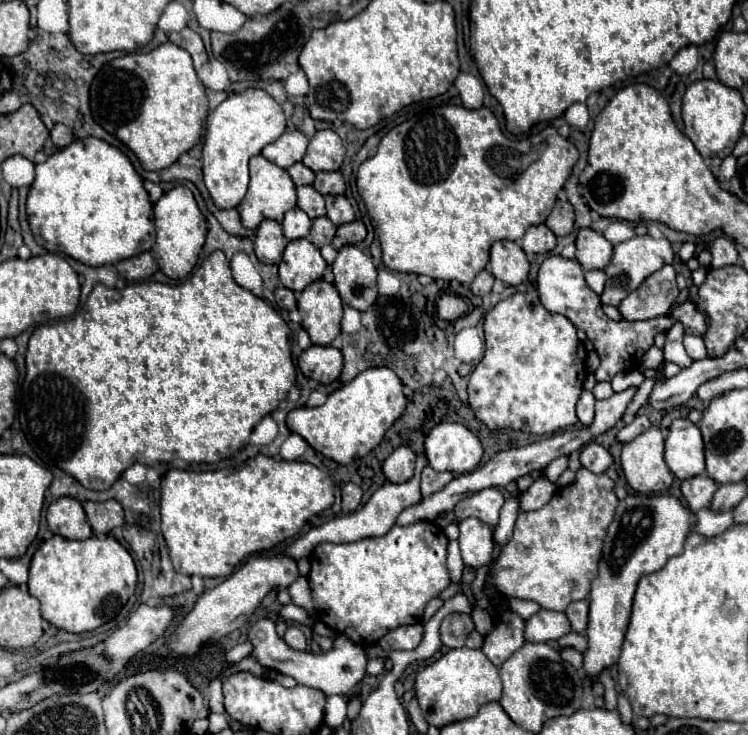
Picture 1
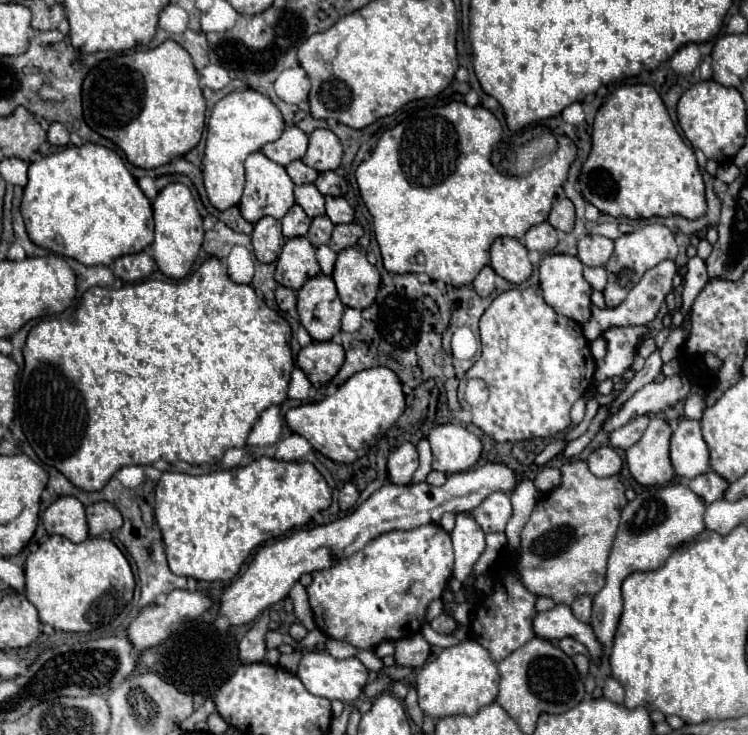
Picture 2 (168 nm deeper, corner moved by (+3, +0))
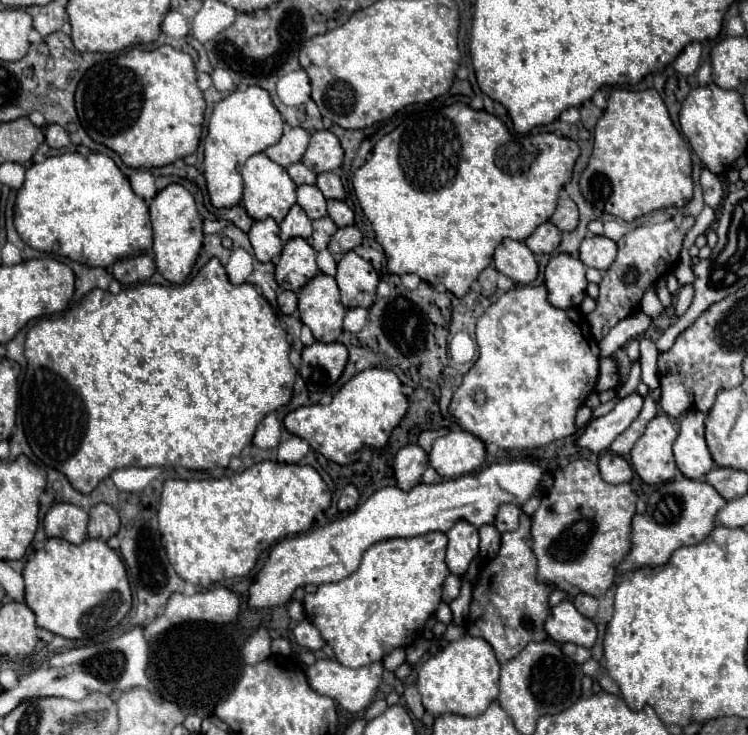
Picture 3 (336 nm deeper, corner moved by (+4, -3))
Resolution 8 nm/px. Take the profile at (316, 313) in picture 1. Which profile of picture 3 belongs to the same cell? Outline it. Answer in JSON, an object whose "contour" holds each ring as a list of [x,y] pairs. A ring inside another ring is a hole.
{"contour":[[[317,275],[299,291],[301,321],[313,331],[313,337],[323,343],[333,343],[343,333],[345,307],[339,299],[337,281],[329,275]]]}

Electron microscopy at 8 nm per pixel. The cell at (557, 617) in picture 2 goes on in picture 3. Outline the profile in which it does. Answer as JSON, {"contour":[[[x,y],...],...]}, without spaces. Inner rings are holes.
{"contour":[[[565,599],[551,609],[545,631],[557,643],[575,643],[581,647],[593,647],[597,640],[597,628],[591,619],[577,613],[573,601]]]}

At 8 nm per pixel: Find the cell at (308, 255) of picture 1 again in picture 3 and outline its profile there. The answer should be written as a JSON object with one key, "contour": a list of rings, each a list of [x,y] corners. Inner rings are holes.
{"contour":[[[289,239],[275,267],[275,281],[279,283],[279,287],[289,291],[299,291],[301,287],[305,287],[319,273],[315,255],[315,249],[305,239]]]}

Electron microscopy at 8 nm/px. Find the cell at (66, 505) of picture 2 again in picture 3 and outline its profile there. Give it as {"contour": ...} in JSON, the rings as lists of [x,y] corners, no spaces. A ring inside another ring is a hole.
{"contour":[[[71,503],[53,505],[45,515],[45,533],[47,537],[61,537],[69,543],[83,543],[87,539],[89,515]]]}

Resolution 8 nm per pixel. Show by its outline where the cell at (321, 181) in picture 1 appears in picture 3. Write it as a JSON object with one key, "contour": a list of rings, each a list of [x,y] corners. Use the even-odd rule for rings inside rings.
{"contour":[[[329,171],[329,173],[319,173],[317,175],[317,187],[327,199],[345,199],[345,189],[339,175]]]}

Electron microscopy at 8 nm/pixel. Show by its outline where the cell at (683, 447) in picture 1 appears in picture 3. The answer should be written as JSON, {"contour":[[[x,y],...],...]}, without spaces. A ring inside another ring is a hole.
{"contour":[[[691,409],[681,419],[679,437],[673,445],[675,461],[679,471],[689,479],[701,479],[707,475],[715,463],[705,443],[705,413]]]}

